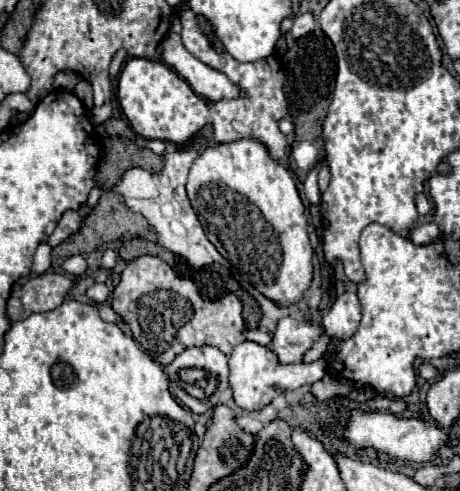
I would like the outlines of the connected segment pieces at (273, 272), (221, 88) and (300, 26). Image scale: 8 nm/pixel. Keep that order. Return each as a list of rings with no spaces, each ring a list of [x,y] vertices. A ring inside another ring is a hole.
[[[242,138],[204,148],[192,162],[186,192],[208,240],[252,286],[282,306],[300,300],[312,280],[312,246],[306,230],[306,208],[290,172],[270,156],[260,140]]]
[[[168,32],[168,36],[162,40],[162,62],[170,66],[180,78],[184,78],[190,88],[202,96],[208,102],[220,102],[220,100],[234,100],[242,96],[242,90],[228,80],[222,72],[206,66],[198,58],[194,58],[180,40],[180,34]]]
[[[306,12],[306,14],[294,18],[294,26],[292,26],[290,34],[292,34],[294,38],[302,38],[302,36],[308,34],[310,30],[314,30],[314,18],[312,18],[312,14]]]

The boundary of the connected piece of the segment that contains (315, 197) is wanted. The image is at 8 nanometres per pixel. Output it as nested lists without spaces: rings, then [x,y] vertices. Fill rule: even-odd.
[[[316,164],[316,166],[310,170],[310,174],[308,174],[306,182],[304,182],[304,192],[306,192],[306,198],[308,198],[308,202],[310,202],[310,204],[320,204],[320,190],[318,190],[318,166],[320,166],[320,164]]]

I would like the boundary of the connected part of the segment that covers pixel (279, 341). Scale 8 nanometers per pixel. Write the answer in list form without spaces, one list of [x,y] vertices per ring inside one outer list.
[[[286,316],[278,322],[278,328],[272,336],[272,350],[278,354],[282,364],[298,364],[304,352],[324,334],[322,326],[316,320],[308,320],[308,324]]]

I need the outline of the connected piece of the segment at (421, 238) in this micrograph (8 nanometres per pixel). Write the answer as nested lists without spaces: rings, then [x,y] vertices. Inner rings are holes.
[[[431,222],[418,225],[413,228],[410,232],[410,240],[415,244],[429,244],[440,234],[440,229],[438,226]]]

